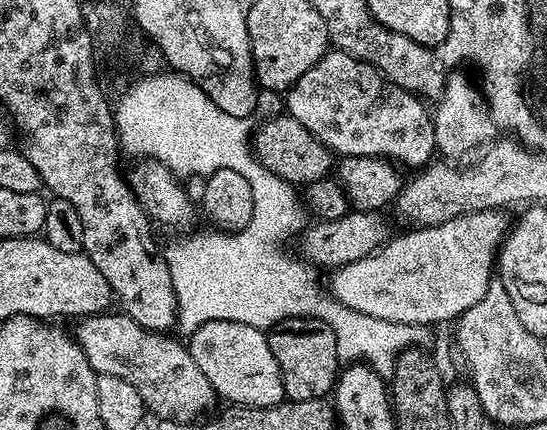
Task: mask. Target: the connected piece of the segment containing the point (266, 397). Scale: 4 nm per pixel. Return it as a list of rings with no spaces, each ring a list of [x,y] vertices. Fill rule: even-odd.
[[[222,319],[207,321],[188,336],[187,346],[191,357],[195,357],[195,365],[203,369],[207,381],[211,381],[211,385],[222,400],[229,399],[225,401],[242,407],[274,407],[276,403],[285,399],[283,377],[279,373],[279,361],[275,361],[275,353],[271,353],[269,336],[262,328],[243,325],[239,321],[223,321]]]

